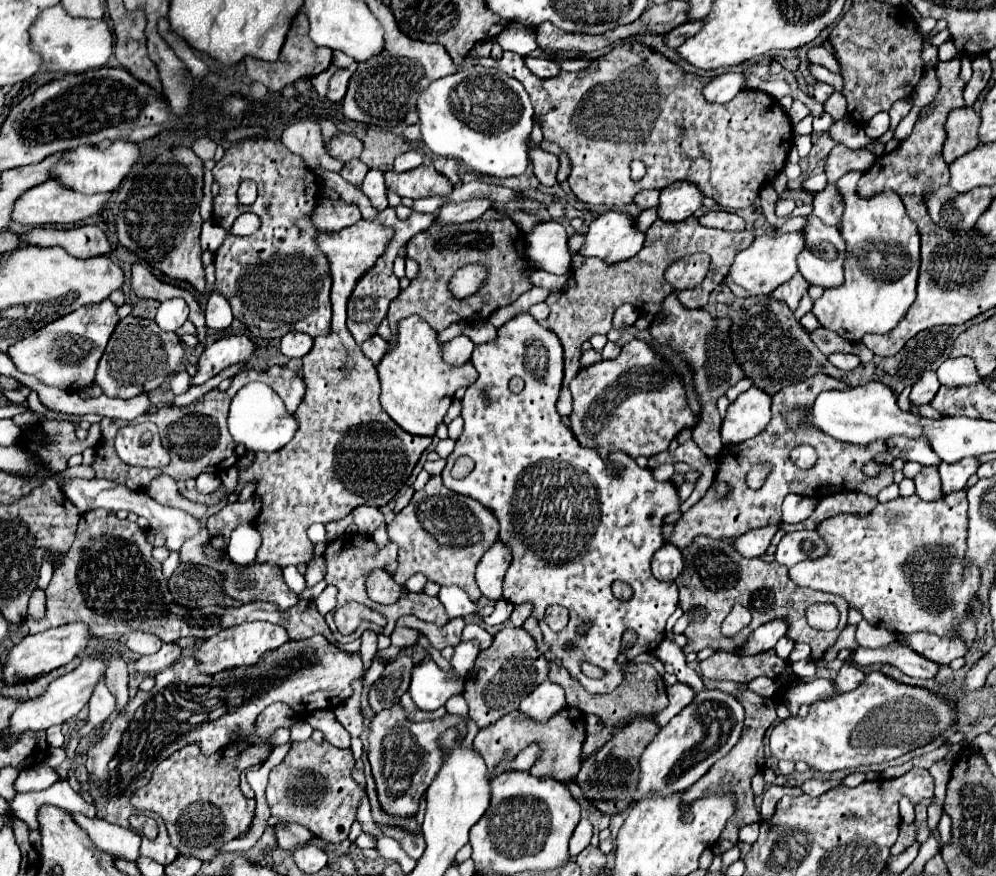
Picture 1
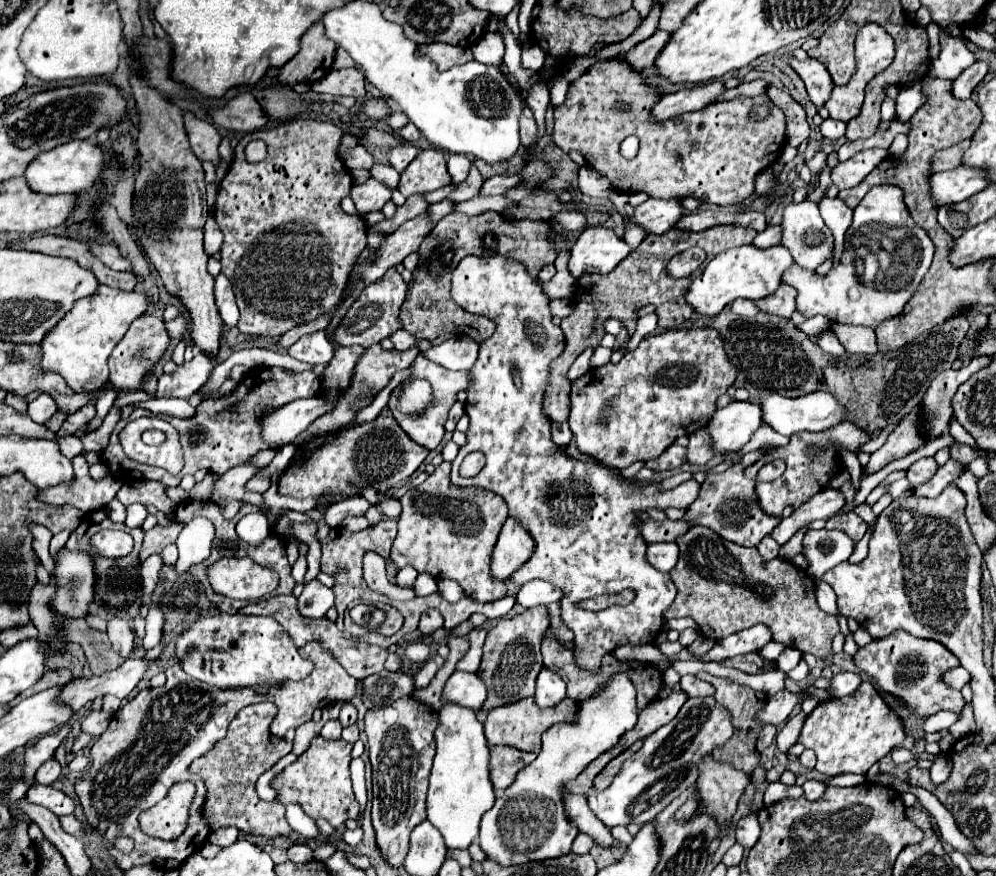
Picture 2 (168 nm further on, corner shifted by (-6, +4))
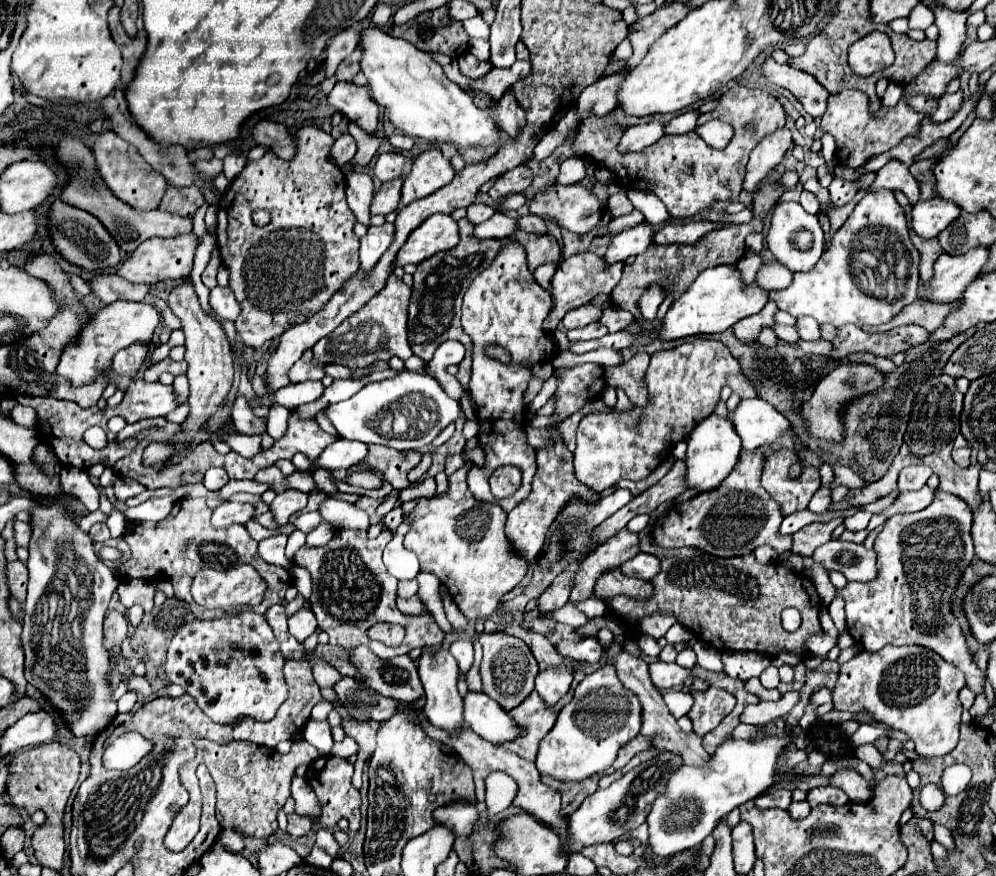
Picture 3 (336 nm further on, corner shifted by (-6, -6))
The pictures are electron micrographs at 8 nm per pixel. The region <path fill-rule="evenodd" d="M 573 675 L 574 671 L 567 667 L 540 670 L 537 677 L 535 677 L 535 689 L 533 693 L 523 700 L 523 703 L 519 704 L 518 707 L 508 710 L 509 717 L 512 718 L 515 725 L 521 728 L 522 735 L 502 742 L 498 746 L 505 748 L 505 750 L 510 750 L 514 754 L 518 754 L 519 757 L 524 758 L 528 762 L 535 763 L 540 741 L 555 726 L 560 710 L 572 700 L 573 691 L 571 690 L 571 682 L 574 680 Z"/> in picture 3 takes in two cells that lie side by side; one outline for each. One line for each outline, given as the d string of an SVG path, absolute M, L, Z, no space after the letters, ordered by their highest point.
M567 667L546 668L535 677L535 689L548 707L558 704L571 690L574 671Z
M533 691L518 707L508 710L509 717L522 730L522 735L498 746L510 750L528 762L535 763L538 746L543 737L555 726L560 710L572 700L573 691L553 706L546 706L541 696Z

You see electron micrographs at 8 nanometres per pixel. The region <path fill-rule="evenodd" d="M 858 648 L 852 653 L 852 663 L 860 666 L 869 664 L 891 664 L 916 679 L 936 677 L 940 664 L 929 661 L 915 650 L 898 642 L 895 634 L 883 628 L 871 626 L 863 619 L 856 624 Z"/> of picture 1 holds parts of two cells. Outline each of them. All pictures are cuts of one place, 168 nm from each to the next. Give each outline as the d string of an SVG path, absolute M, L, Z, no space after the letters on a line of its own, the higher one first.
M865 619L856 624L856 628L856 641L859 647L882 648L882 646L886 646L886 643L891 643L896 639L895 634L891 634L883 628L871 626Z
M897 639L886 643L882 648L858 647L852 653L852 663L858 667L869 664L891 664L916 679L932 679L936 677L940 668L940 664L921 657L921 654L909 649L909 646L904 646Z

